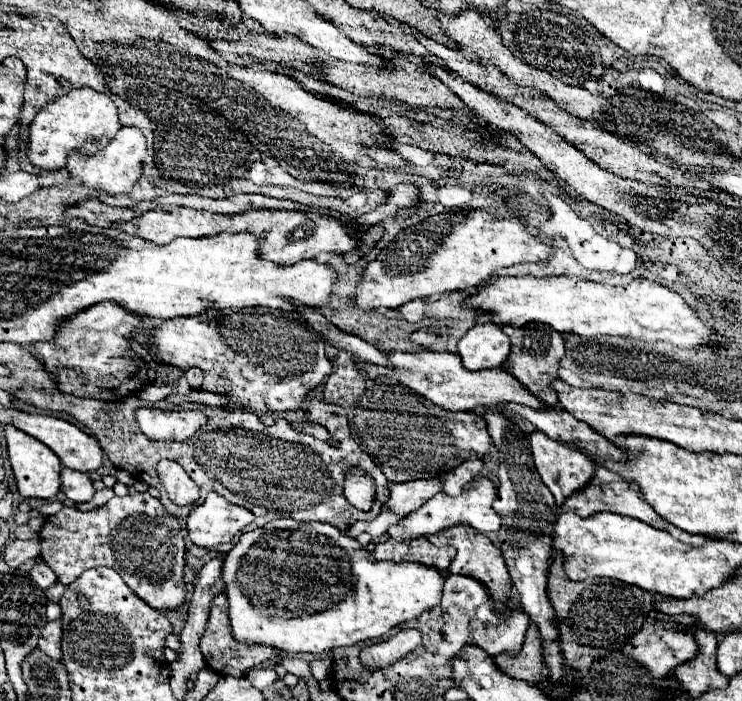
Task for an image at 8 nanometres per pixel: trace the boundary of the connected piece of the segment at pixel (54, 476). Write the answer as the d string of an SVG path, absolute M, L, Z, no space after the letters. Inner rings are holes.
M6 426L4 432L6 432L6 444L8 444L8 458L10 458L16 486L18 486L18 492L22 494L22 498L56 496L60 492L60 470L62 470L58 456L46 444L38 442L36 438L30 438L26 432L22 432L14 426Z

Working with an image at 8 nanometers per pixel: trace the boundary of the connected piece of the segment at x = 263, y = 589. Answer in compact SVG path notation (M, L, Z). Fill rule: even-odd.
M292 518L286 520L272 520L262 528L256 528L252 532L244 532L240 536L240 542L224 556L224 568L222 568L222 578L228 586L226 596L230 602L230 620L232 620L232 632L234 638L238 642L246 642L246 644L266 644L266 646L274 646L280 648L288 654L322 654L340 646L350 646L356 644L360 640L372 640L372 638L380 638L384 634L388 634L388 630L400 626L402 622L414 620L418 618L424 610L430 610L434 606L438 606L438 602L442 600L442 586L444 586L444 574L436 568L436 566L420 566L416 562L378 562L374 560L374 554L368 552L364 546L360 546L354 538L342 534L338 528L334 528L328 522L296 522Z

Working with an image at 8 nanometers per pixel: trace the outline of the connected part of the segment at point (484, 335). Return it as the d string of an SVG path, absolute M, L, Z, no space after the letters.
M494 322L476 324L468 330L458 344L462 364L468 370L484 370L484 368L502 368L506 356L510 356L510 340Z

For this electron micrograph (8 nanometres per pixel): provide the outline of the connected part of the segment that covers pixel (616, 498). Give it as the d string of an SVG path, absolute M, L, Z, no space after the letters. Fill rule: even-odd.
M602 464L596 466L594 478L592 478L582 490L574 492L572 498L566 500L566 504L558 506L556 512L558 512L558 514L562 514L562 512L574 512L574 514L584 516L584 518L586 518L586 516L592 516L592 514L598 514L598 512L616 512L616 514L622 514L622 516L638 518L638 520L642 520L642 522L646 522L646 524L650 524L650 526L654 526L654 528L666 530L666 532L670 532L674 538L678 538L678 540L684 542L684 544L690 544L690 546L702 546L704 540L706 540L706 536L696 536L696 534L682 532L682 530L678 530L676 526L672 526L670 522L666 522L660 514L656 514L656 512L652 510L652 506L646 504L646 500L642 498L642 492L640 492L640 486L638 486L638 484L634 484L634 482L622 478L620 474L614 474L614 472L606 470Z

